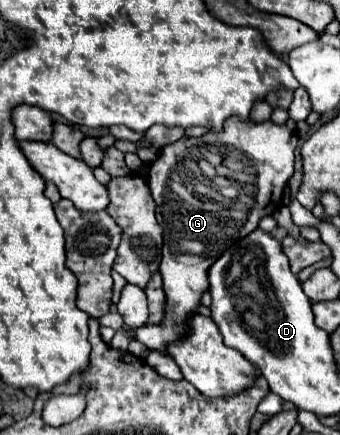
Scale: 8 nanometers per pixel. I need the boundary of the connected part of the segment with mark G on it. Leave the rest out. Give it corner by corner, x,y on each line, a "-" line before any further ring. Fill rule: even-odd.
227,120
223,132
207,132
201,138
181,138
173,144
161,148
161,154
155,162
149,164
147,186
151,196
157,204
157,220
163,226
163,262
161,262
161,276
163,288
167,294
167,308
165,318
147,330
133,328
135,338
143,342
151,350
165,352
165,344
177,340
185,332
185,322
191,312
195,312
201,294
207,290
207,268
235,242
251,234
259,220
271,216
283,202
283,188
287,186
289,178
293,176
293,150
297,146
297,134
291,132
287,126
277,126
271,120
255,124
251,120
-
201,172
219,172
215,178
207,180

